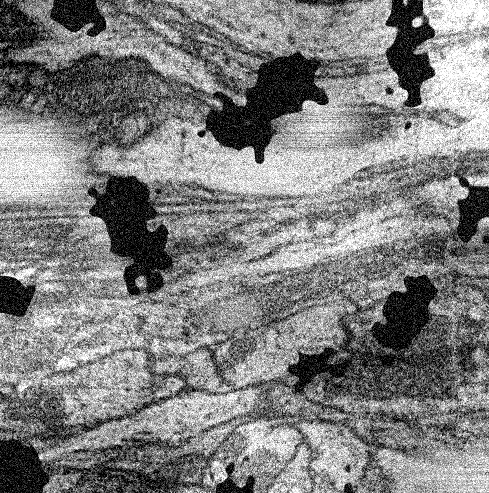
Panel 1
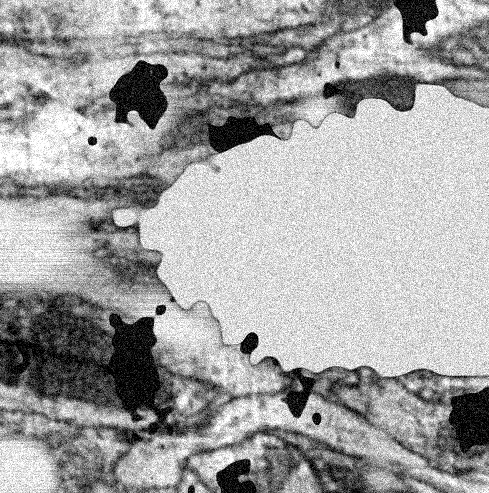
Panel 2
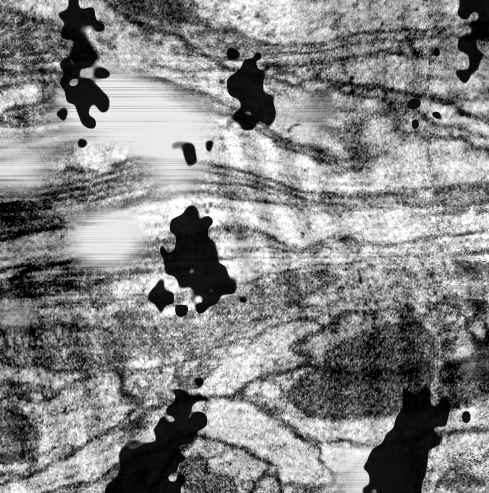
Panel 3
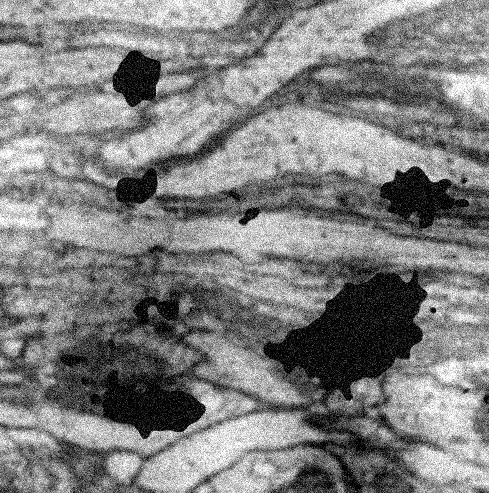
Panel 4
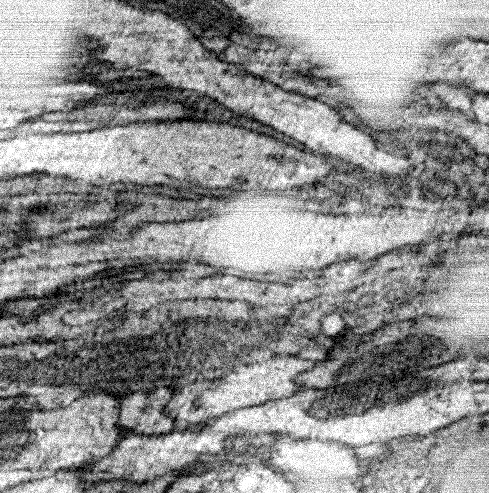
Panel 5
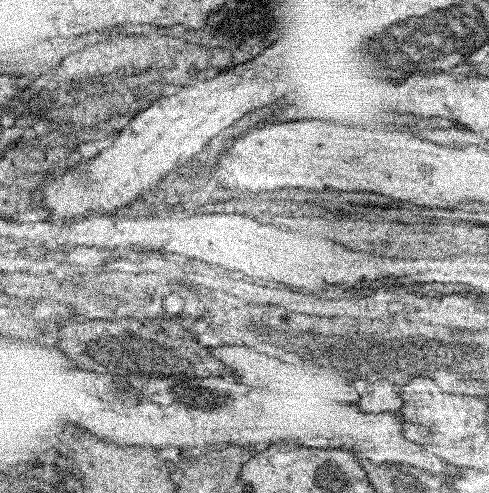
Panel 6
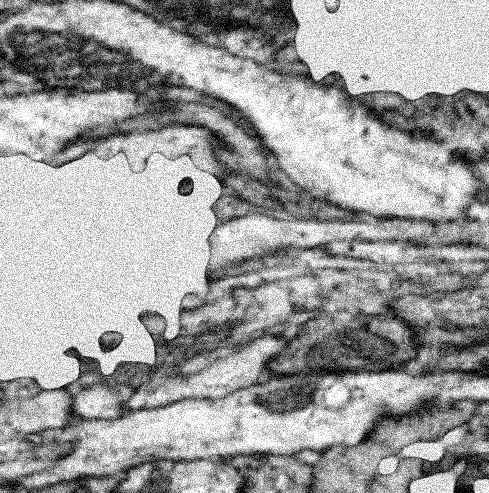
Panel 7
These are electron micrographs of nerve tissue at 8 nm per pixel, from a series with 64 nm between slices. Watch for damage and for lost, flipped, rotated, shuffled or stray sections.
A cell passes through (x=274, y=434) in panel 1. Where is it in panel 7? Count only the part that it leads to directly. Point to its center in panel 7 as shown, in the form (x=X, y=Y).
(x=163, y=492)

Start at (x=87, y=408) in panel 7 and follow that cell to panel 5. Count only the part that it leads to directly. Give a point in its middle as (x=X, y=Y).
(x=146, y=415)

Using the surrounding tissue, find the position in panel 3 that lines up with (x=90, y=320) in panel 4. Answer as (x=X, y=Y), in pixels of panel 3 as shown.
(x=402, y=302)

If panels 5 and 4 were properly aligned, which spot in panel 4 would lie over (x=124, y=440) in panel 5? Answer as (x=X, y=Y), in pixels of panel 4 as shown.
(x=385, y=419)

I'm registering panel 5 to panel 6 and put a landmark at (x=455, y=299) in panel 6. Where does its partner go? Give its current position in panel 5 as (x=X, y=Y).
(x=55, y=313)

